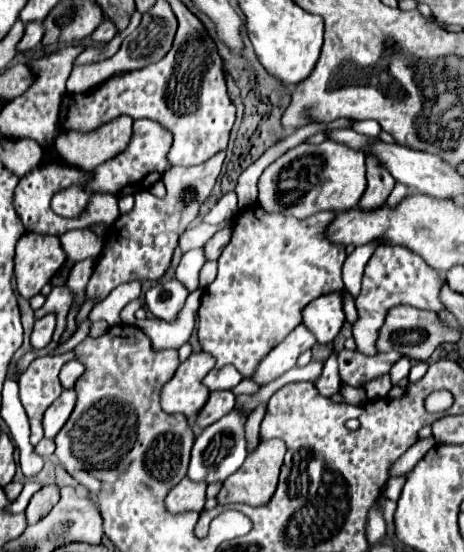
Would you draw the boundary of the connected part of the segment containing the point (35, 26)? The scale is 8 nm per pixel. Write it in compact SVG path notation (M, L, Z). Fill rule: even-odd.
M30 21L26 25L26 31L24 31L24 37L22 41L18 43L18 51L28 51L32 49L34 45L38 45L42 41L42 35L44 35L44 25L42 21Z

